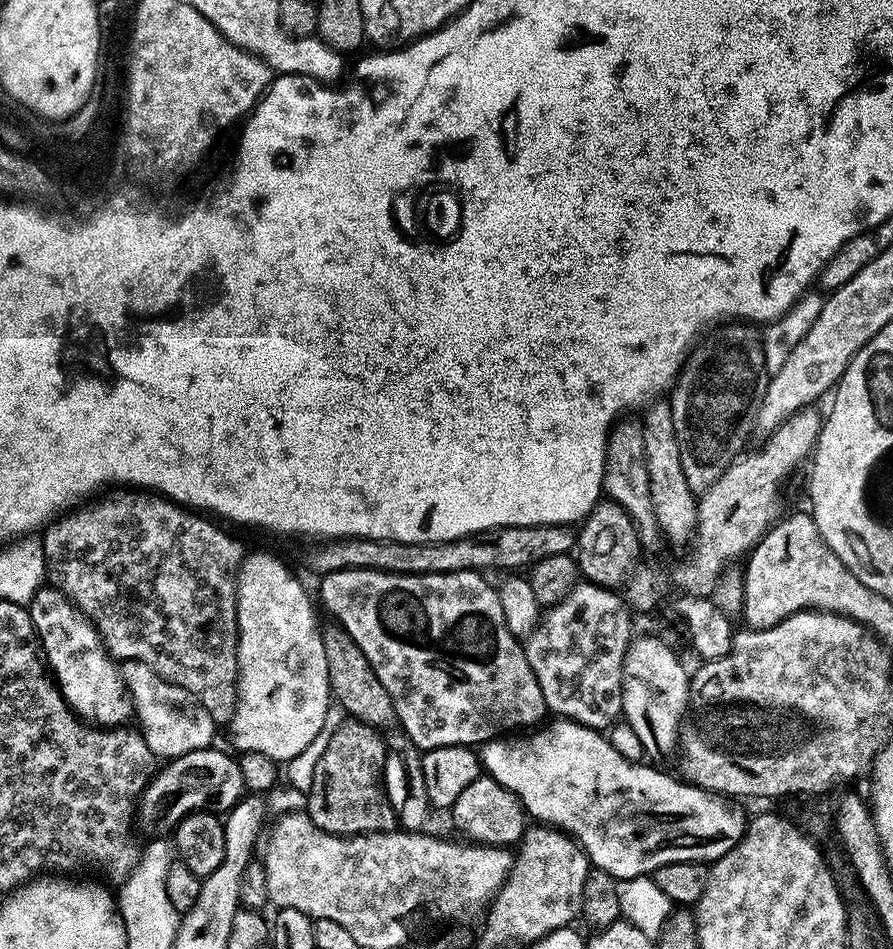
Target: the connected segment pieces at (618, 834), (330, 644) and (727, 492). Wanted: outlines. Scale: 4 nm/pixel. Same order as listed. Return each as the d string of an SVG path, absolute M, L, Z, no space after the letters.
M557 719L552 723L541 727L532 734L537 736L529 740L501 738L483 745L482 768L493 780L506 786L506 790L519 798L533 821L558 828L578 840L592 861L593 869L610 874L618 881L651 877L662 866L678 862L707 865L721 860L730 854L730 850L734 850L734 846L738 846L738 842L742 842L746 819L738 809L728 805L731 803L725 797L693 788L683 779L675 780L656 768L631 764L604 737L607 735L595 728L587 728L573 720Z
M325 627L323 633L324 645L326 646L326 662L330 666L330 686L335 703L351 719L360 720L370 728L385 730L384 728L390 727L391 724L395 725L397 718L394 702L390 698L386 686L382 686L378 674L374 674L366 654L362 654L362 650L358 650L354 638L350 638L350 634L346 634L344 628L331 627Z
M810 407L796 412L765 439L768 441L757 452L741 455L725 470L721 480L699 497L694 537L696 560L680 564L672 572L673 582L684 588L680 590L701 598L711 597L725 572L735 565L732 563L743 561L777 523L784 483L799 470L804 459L813 455L819 441L824 418L817 410Z

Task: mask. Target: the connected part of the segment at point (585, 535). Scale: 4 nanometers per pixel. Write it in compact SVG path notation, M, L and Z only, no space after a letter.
M601 502L589 514L578 532L578 559L581 577L600 588L620 590L632 578L641 563L640 535L626 510L611 502Z

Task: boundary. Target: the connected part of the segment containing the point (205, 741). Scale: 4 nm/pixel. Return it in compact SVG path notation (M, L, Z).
M127 661L120 673L124 685L128 687L128 695L132 697L135 719L140 719L139 731L157 761L171 762L186 754L206 750L217 743L218 726L214 718L210 718L208 711L193 696L186 694L186 690L166 682L142 662Z

